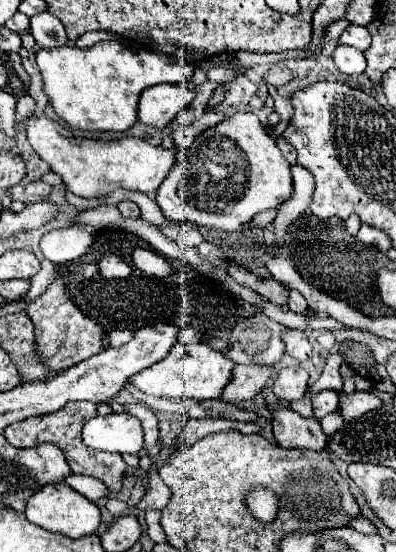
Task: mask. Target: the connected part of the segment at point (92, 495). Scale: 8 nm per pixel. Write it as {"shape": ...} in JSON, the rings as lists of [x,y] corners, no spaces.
{"shape":[[[71,474],[65,478],[65,482],[75,488],[79,494],[83,494],[85,498],[89,498],[91,502],[99,502],[101,498],[107,498],[111,494],[111,490],[105,486],[105,482],[97,480],[97,478],[87,478],[87,476],[77,476]]]}

